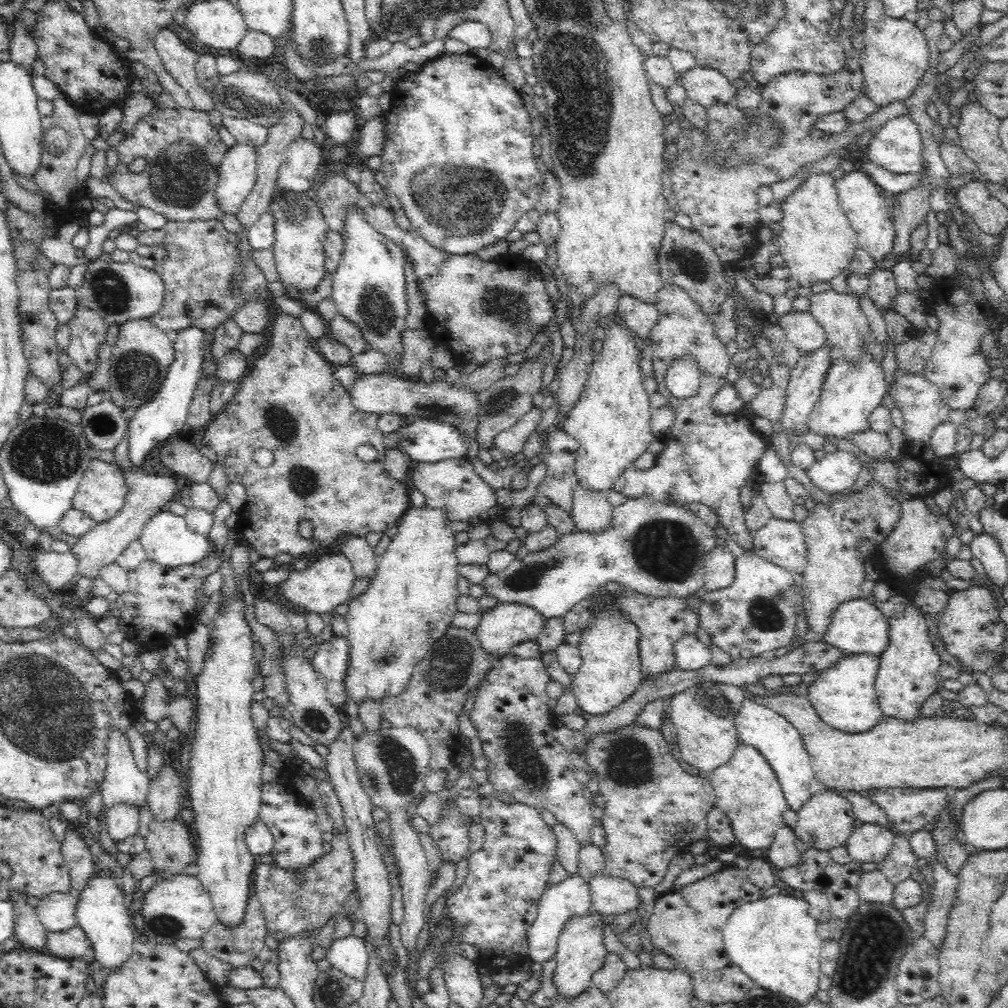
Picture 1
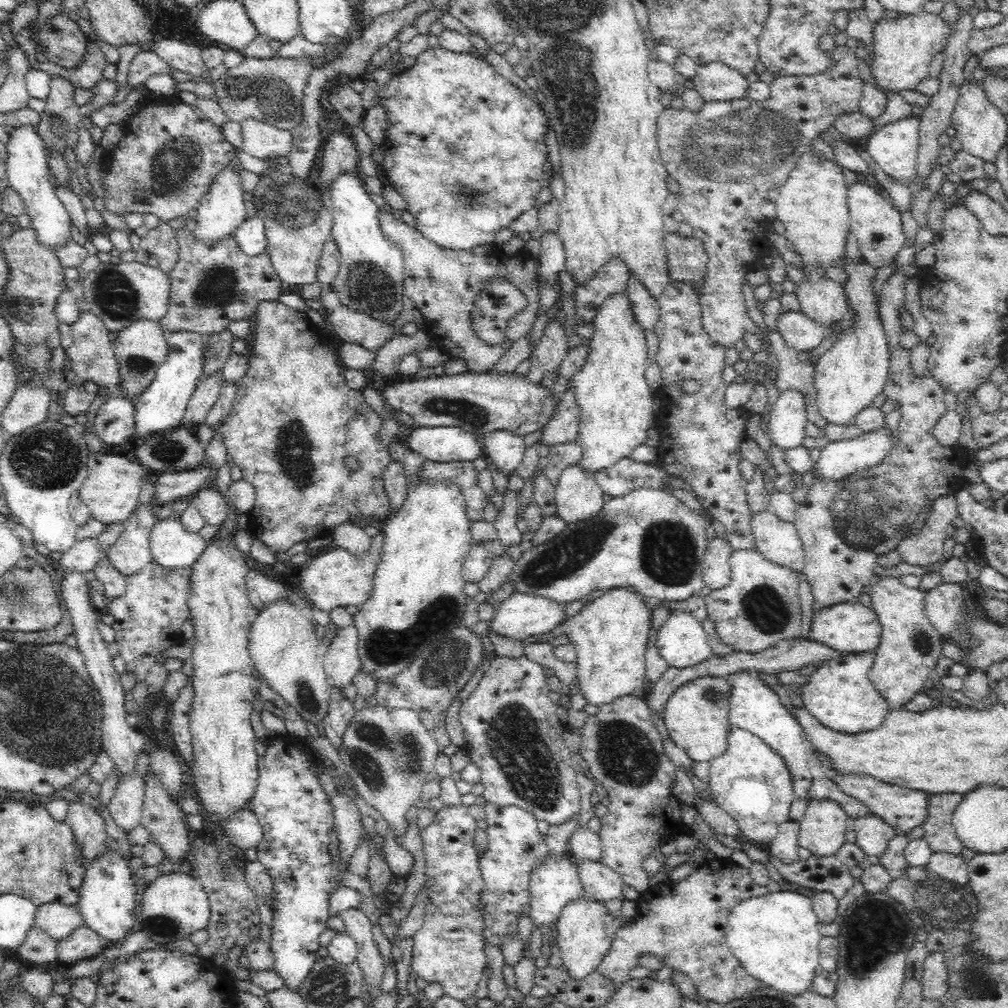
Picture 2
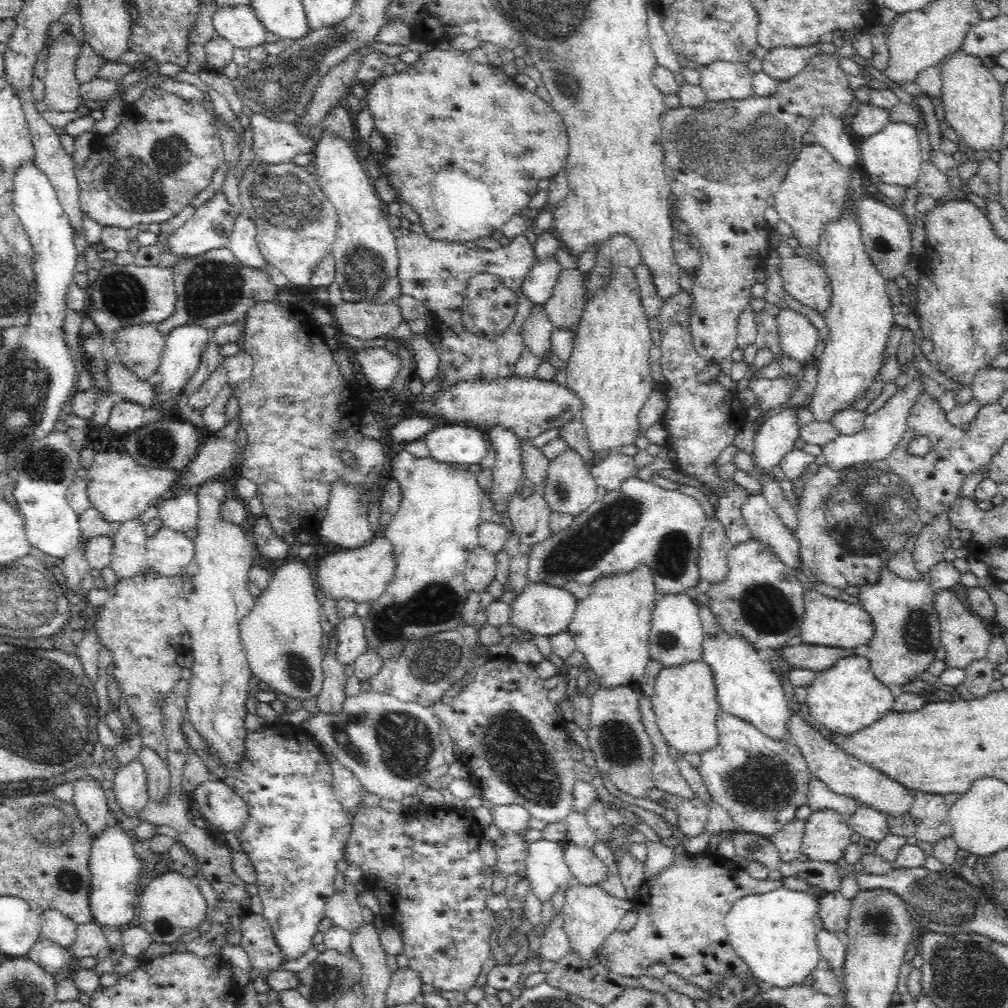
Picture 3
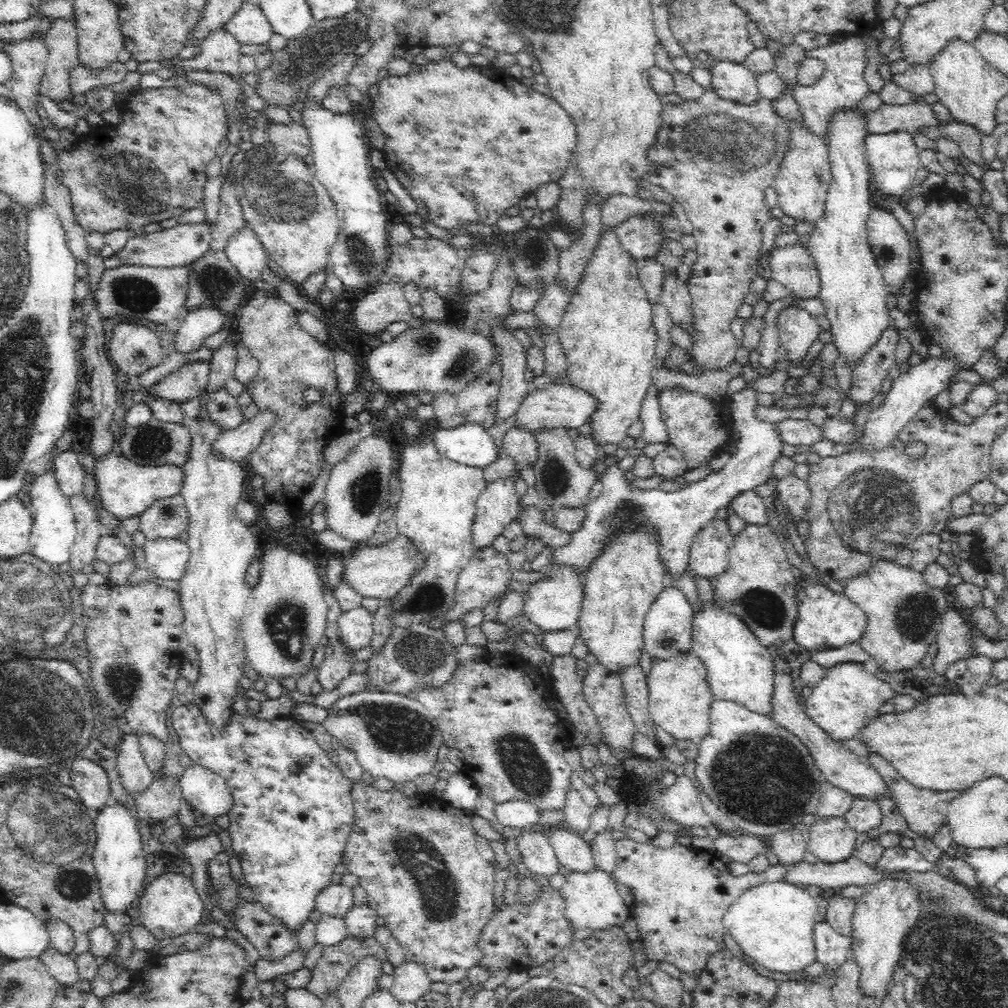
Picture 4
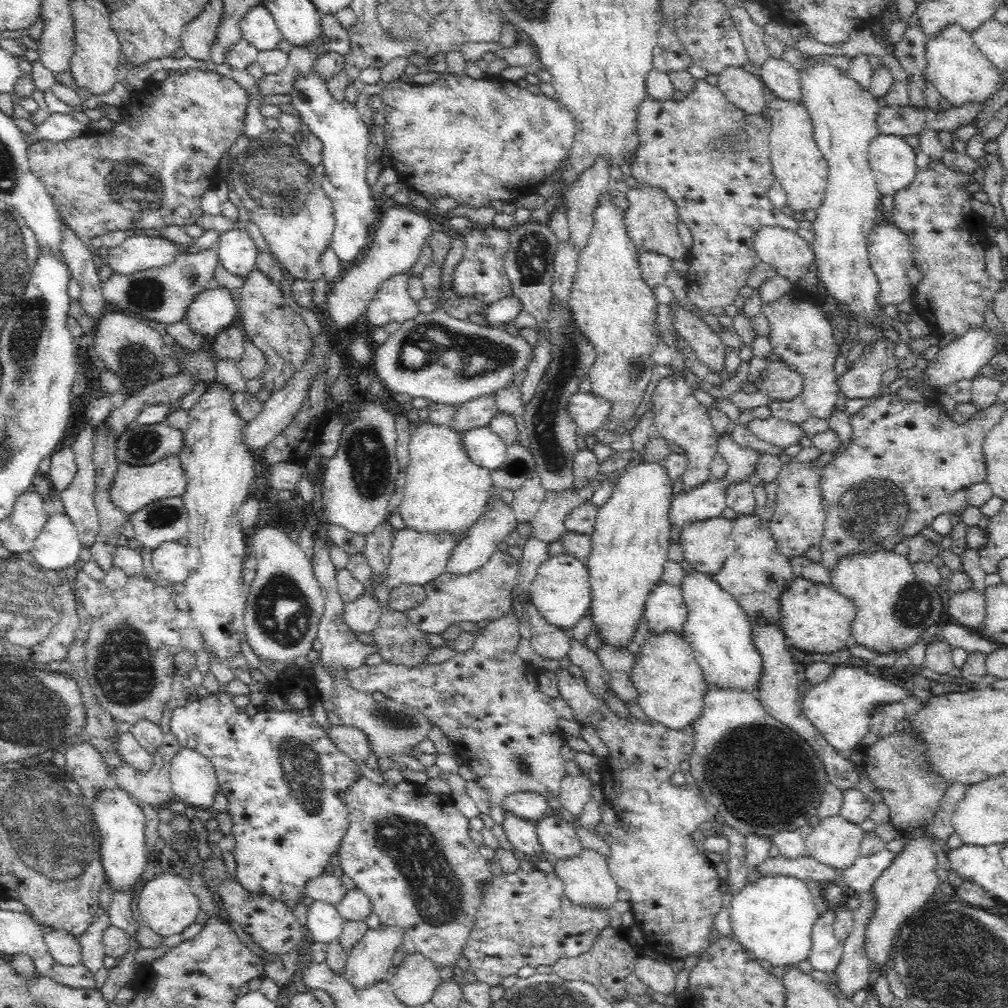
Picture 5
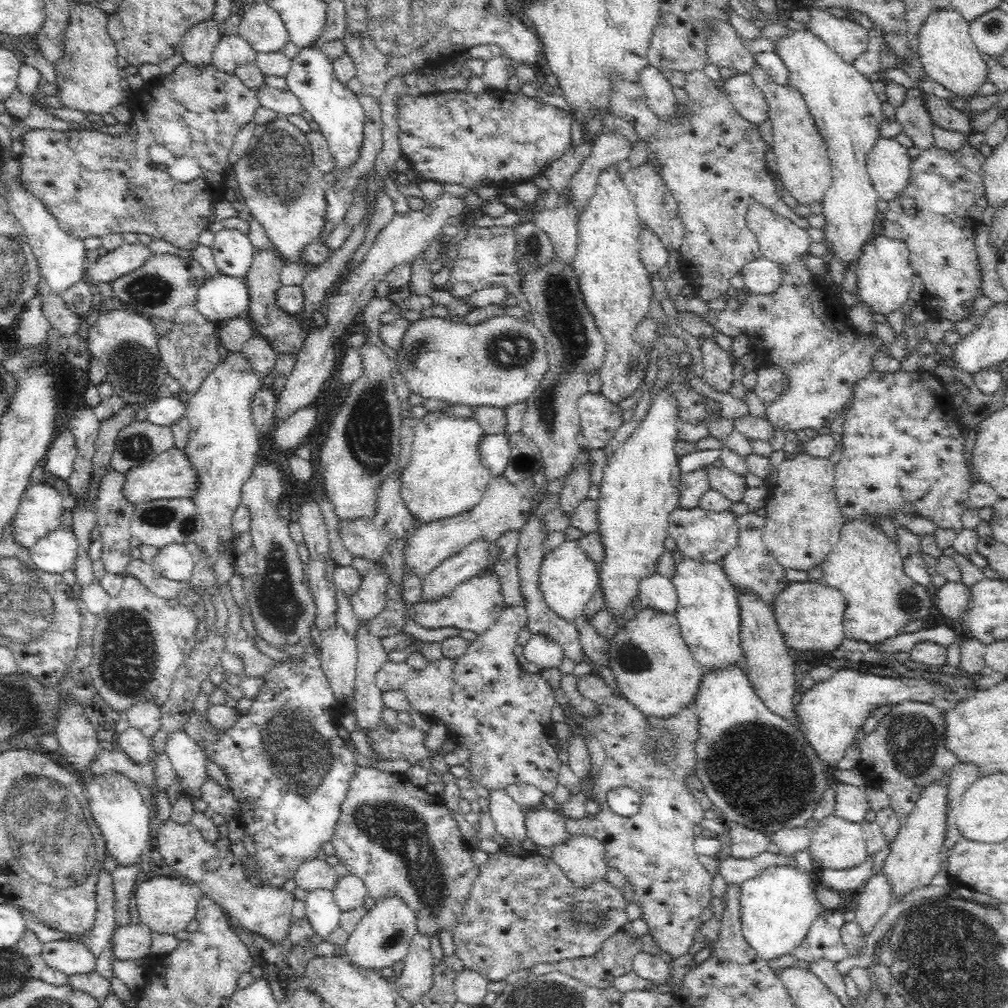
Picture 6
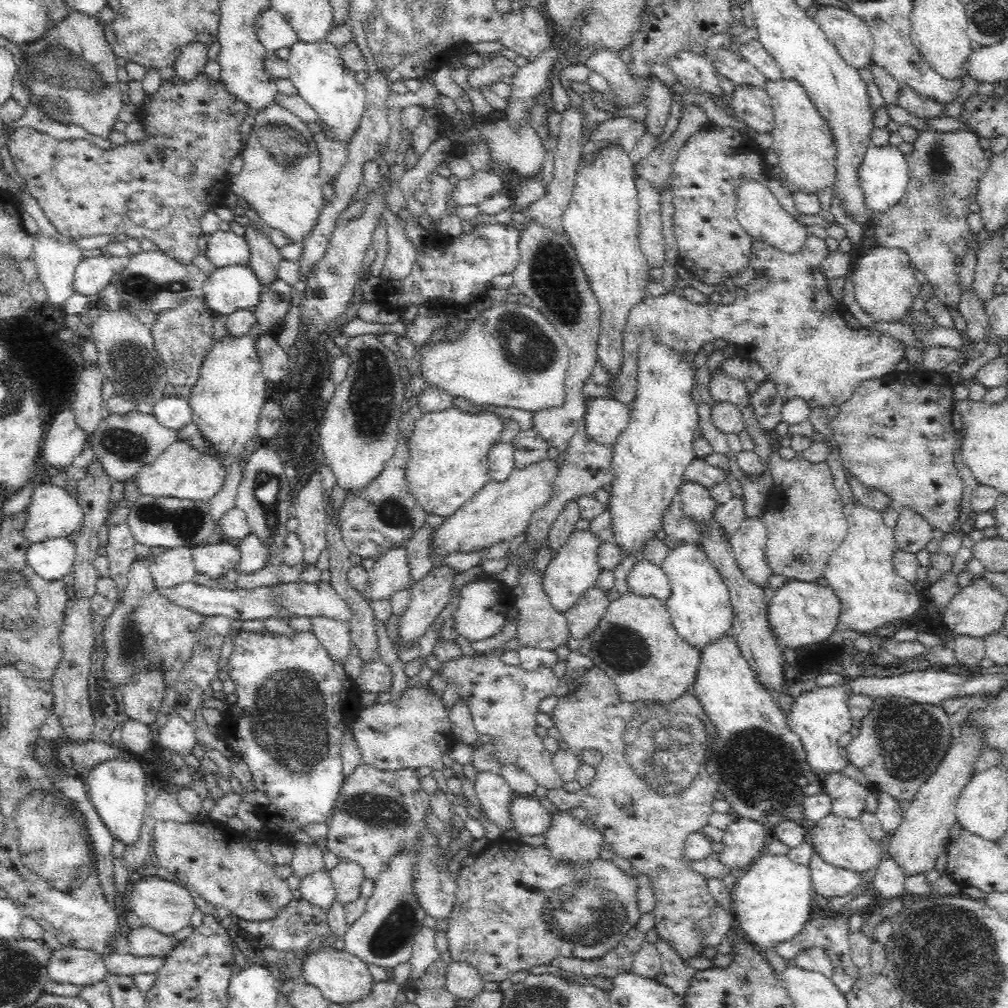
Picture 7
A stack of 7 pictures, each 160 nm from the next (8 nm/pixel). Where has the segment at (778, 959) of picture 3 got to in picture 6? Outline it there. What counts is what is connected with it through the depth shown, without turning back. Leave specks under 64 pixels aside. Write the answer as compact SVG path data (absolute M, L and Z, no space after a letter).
M773 865L762 870L758 876L740 884L741 930L744 939L756 950L760 957L766 960L780 958L804 942L812 922L818 918L824 909L815 896L816 875L799 872L788 865Z

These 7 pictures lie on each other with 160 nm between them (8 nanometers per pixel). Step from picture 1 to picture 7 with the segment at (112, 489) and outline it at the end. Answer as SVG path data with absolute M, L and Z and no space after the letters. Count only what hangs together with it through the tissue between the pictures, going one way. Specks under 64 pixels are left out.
M178 439L152 464L146 464L136 474L139 495L151 497L174 497L202 502L214 498L226 480L226 469L216 457L196 451L185 440Z

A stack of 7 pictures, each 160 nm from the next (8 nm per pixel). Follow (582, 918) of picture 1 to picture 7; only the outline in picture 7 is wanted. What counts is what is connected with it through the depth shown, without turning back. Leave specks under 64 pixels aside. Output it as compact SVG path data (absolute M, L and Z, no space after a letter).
M558 809L550 815L551 821L542 835L552 857L577 865L600 856L604 838L596 827L586 826L568 811Z

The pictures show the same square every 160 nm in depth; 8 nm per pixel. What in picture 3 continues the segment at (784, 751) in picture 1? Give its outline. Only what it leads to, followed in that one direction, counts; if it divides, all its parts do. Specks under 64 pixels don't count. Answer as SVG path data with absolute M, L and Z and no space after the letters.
M720 628L716 633L704 632L701 644L702 661L708 665L722 711L747 720L774 739L789 740L786 728L790 707L784 699L778 674L772 671L769 660L760 658L755 644L740 633Z

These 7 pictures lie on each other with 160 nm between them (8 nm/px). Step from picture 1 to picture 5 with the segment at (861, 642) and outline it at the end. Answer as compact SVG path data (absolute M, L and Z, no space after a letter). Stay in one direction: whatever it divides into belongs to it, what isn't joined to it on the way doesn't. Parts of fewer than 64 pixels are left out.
M795 577L792 584L779 596L780 620L784 634L791 648L804 652L834 654L840 648L851 644L850 621L856 614L854 603L838 591L823 583L815 583Z

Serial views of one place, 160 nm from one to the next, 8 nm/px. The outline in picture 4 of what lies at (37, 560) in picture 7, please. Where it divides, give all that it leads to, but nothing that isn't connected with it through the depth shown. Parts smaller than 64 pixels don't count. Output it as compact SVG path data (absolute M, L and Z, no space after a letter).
M47 470L43 474L37 475L32 482L30 492L31 503L34 516L34 525L29 538L29 551L41 562L45 564L66 564L70 560L72 545L75 543L77 529L76 518L69 507L67 497L58 488L57 482L51 475L52 471Z

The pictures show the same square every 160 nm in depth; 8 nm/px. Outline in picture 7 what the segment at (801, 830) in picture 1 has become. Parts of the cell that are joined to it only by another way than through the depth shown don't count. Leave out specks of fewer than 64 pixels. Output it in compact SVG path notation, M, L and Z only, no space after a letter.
M830 813L816 821L815 826L807 830L807 835L814 850L824 861L844 870L862 874L878 867L886 856L887 842L873 839L868 835L859 819L837 817Z

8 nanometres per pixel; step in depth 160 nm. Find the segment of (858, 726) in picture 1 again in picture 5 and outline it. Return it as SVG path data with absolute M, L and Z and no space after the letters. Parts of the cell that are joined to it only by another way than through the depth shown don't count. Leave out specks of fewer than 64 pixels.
M838 666L824 682L813 685L811 690L805 692L803 699L800 699L800 707L824 740L834 750L845 754L848 749L861 745L862 737L869 731L871 715L877 707L900 702L909 696L912 696L910 690L882 679L880 673L874 675L856 666Z

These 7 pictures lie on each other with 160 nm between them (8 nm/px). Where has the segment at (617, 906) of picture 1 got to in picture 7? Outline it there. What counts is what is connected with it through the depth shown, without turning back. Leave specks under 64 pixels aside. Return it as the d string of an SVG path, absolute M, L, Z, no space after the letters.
M514 796L508 803L508 814L513 828L521 835L542 835L548 828L551 815L536 796Z

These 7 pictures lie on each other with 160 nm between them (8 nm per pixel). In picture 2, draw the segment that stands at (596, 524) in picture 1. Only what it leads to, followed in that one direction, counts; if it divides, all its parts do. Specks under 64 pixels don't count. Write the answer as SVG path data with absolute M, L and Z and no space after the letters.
M579 464L564 468L555 482L557 516L567 524L580 522L600 512L605 503L603 490L592 473Z

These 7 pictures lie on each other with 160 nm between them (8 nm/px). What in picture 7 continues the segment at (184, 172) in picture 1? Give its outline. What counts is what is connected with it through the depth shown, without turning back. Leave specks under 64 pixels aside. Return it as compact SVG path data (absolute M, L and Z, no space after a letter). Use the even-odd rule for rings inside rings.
M198 74L196 78L184 84L177 82L172 76L162 82L153 95L144 99L139 107L138 120L144 126L147 138L141 142L129 142L122 146L115 146L112 150L98 150L86 140L70 140L58 142L53 139L53 134L48 136L34 128L18 127L8 136L6 143L13 164L17 172L25 181L26 189L32 198L40 205L44 214L54 224L60 234L76 239L98 234L116 235L123 234L130 238L148 238L156 244L158 251L172 257L178 264L188 266L193 264L196 256L200 254L197 239L201 234L199 218L203 212L212 210L212 196L214 190L222 192L226 186L228 164L240 152L240 124L247 114L245 104L233 99L224 90L220 82L210 82ZM157 149L165 152L161 159ZM188 158L192 170L188 176L176 174L176 164ZM148 192L170 212L170 221L157 230L145 228L130 220L126 204L130 202L133 194Z

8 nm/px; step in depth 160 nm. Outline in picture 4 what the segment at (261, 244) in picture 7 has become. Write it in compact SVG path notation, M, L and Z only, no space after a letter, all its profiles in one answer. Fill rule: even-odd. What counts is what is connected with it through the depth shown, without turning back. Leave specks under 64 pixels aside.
M252 288L248 297L238 310L240 320L238 322L238 334L250 355L256 357L259 362L257 378L245 385L245 389L251 391L253 403L260 409L272 409L279 415L279 422L264 436L258 449L251 455L250 475L264 477L264 492L274 502L280 502L286 506L294 506L306 496L306 492L314 485L322 467L325 465L323 451L328 445L347 430L343 427L342 399L336 393L335 358L324 343L316 341L298 323L296 316L298 311L291 307L280 297L272 296L258 288ZM307 389L316 389L322 392L322 398L314 404L305 401L303 393Z

